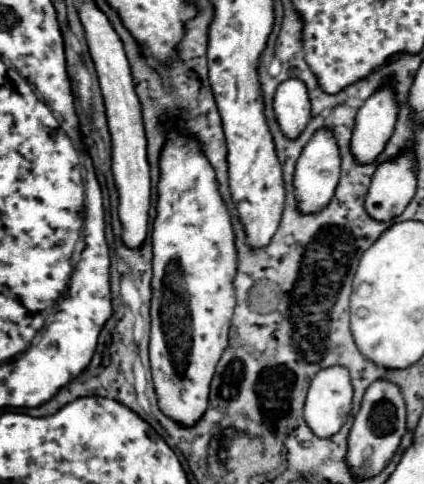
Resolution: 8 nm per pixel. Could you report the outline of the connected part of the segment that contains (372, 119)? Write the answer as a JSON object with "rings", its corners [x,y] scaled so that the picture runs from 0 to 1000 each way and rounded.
{"rings":[[[910,167],[873,205],[858,209],[840,238],[825,312],[844,341],[873,341],[892,329],[929,271],[934,242],[939,213],[925,176]]]}

